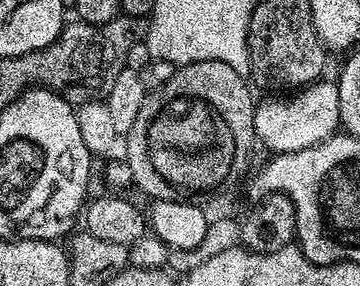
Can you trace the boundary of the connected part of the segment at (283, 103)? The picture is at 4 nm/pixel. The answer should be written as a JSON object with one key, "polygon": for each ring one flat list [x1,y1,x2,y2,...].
{"polygon":[[318,80,288,96,265,96,256,103,253,112,253,133,273,154,294,154,303,148,311,148,332,134,341,126,339,116,339,92,332,81]]}

